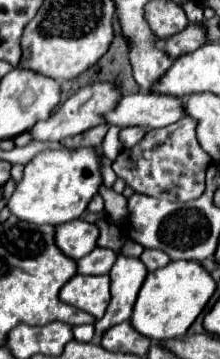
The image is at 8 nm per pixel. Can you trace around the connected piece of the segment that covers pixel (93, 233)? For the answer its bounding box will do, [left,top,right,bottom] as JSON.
[57,220,99,260]

